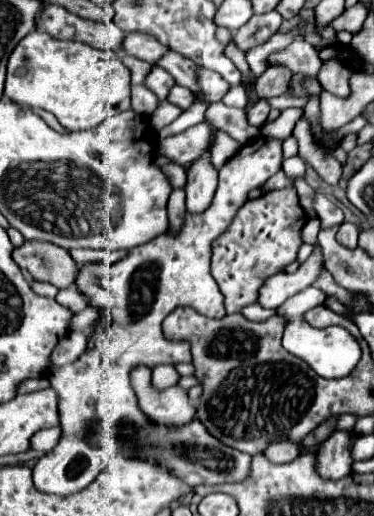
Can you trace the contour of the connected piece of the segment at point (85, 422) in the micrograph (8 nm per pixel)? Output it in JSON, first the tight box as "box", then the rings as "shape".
{"box":[33,137,281,497],"shape":[[[259,137],[219,169],[219,185],[211,205],[201,213],[187,211],[177,235],[169,231],[157,235],[149,243],[129,249],[127,257],[111,267],[105,263],[79,265],[75,287],[101,315],[91,337],[95,347],[85,349],[75,363],[49,375],[49,383],[59,395],[61,439],[33,467],[37,491],[59,497],[75,495],[97,479],[113,455],[155,463],[191,487],[237,483],[249,475],[251,457],[213,439],[201,421],[193,419],[179,427],[153,423],[137,405],[129,371],[135,365],[191,363],[189,343],[167,339],[161,323],[175,307],[191,307],[211,319],[225,315],[219,287],[209,273],[211,241],[229,227],[237,209],[247,201],[247,193],[281,169],[281,161],[281,141]]]}

